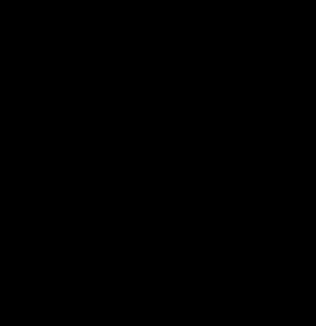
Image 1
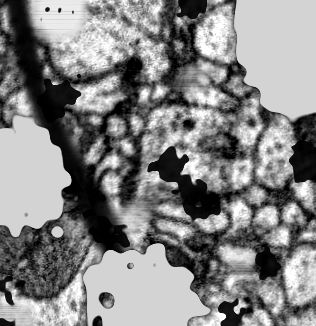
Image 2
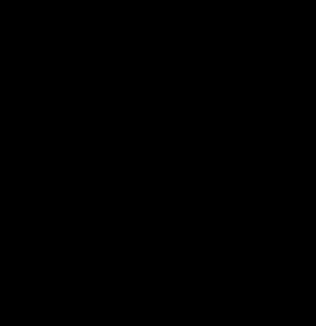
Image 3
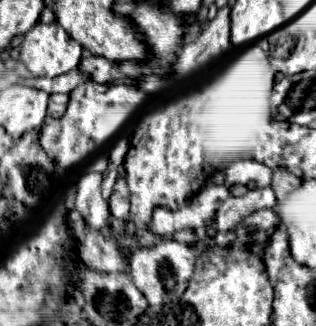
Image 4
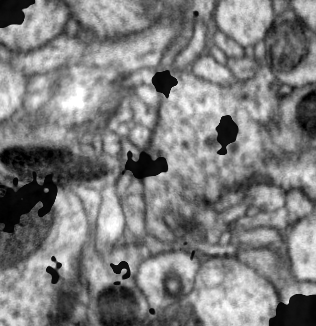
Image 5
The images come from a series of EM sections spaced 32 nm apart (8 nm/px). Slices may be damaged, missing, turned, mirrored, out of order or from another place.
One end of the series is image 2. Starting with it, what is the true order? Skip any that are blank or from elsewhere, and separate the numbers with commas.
2, 5, 4

